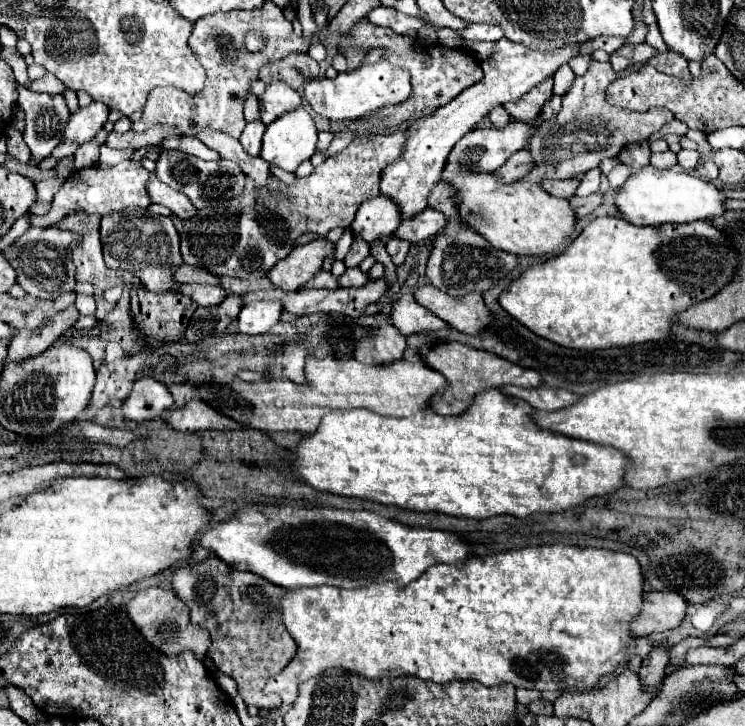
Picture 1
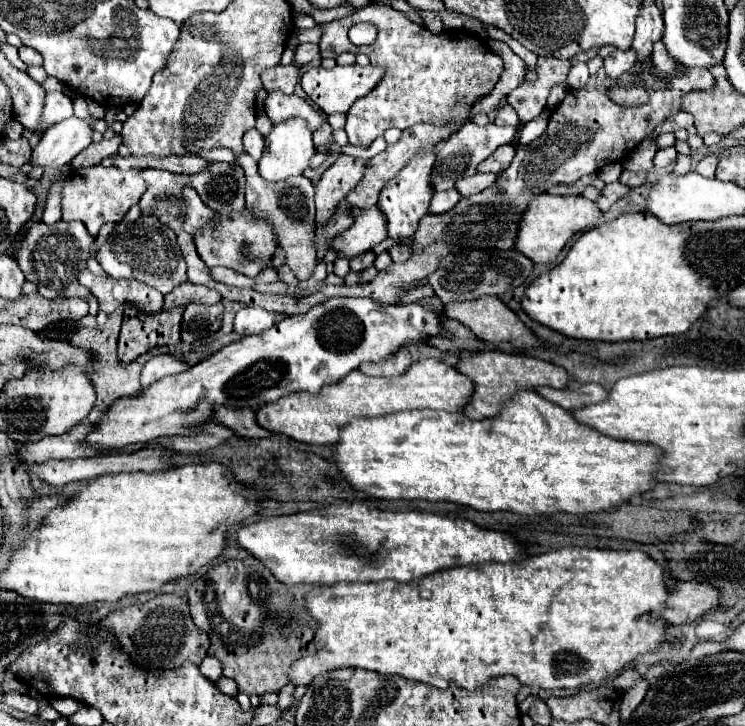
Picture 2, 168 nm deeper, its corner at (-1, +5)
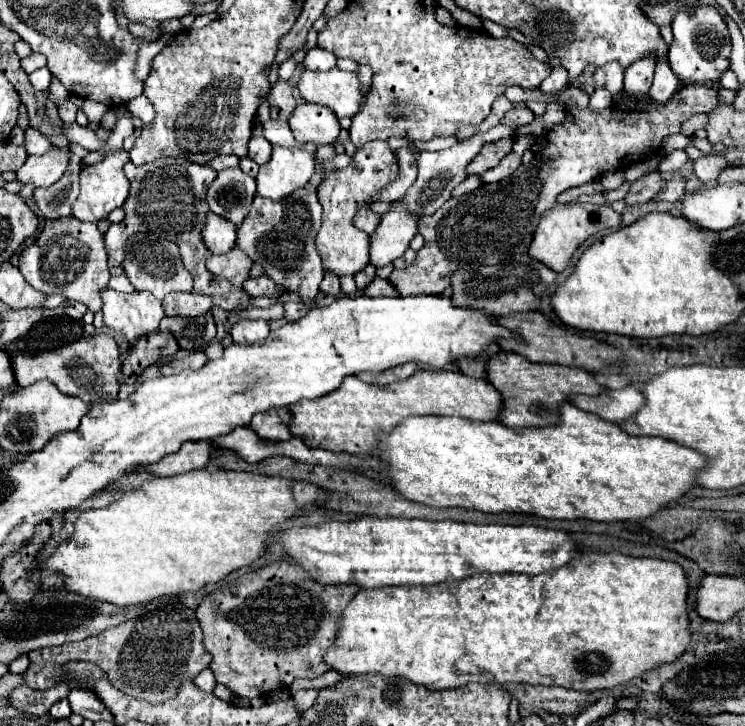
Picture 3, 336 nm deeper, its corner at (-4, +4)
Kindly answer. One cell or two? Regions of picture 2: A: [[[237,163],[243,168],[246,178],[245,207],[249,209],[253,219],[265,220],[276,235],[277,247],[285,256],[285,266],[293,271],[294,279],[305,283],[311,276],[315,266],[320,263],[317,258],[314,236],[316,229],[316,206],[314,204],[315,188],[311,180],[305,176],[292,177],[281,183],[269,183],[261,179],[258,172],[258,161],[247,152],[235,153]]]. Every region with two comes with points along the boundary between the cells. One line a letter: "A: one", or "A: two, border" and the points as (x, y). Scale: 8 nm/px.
A: one

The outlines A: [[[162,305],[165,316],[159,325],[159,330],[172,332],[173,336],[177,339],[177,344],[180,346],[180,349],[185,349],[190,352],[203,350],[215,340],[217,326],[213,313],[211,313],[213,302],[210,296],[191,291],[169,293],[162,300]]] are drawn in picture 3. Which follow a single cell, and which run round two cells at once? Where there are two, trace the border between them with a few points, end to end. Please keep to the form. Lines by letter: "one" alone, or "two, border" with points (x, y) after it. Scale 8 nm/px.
A: two, border (210, 312), (190, 317), (182, 315), (165, 316)

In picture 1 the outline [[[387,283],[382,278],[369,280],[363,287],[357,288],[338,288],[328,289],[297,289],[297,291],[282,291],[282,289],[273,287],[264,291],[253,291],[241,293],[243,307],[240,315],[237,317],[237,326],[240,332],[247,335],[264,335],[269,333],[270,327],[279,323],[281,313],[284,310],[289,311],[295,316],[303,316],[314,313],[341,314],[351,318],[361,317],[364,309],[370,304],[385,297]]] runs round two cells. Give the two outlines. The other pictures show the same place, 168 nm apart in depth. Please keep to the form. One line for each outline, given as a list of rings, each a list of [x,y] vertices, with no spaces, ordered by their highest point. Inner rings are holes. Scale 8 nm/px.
[[[382,278],[377,280],[369,280],[367,284],[363,287],[357,288],[338,288],[328,290],[328,289],[297,289],[297,291],[282,291],[282,289],[273,287],[269,290],[264,291],[253,291],[253,292],[243,292],[241,293],[242,303],[247,304],[252,301],[257,301],[261,299],[273,300],[277,299],[282,301],[283,309],[289,311],[295,316],[303,316],[314,313],[326,313],[326,314],[341,314],[351,318],[361,317],[364,309],[370,304],[375,303],[380,300],[380,298],[385,297],[385,289],[387,288],[387,283],[384,282]]]
[[[261,299],[243,304],[236,320],[237,329],[247,335],[264,335],[269,333],[272,325],[279,323],[282,311],[282,301],[277,299]]]

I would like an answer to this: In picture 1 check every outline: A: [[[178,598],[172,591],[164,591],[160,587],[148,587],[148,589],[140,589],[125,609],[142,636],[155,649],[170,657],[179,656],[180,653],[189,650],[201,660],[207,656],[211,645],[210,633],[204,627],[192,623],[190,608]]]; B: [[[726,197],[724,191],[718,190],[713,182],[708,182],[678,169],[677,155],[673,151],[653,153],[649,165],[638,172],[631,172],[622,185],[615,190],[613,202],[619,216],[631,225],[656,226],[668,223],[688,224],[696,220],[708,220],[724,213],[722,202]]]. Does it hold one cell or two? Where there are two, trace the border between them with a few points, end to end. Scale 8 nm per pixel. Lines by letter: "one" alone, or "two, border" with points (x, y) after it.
A: one
B: two, border (649, 164), (660, 169), (669, 167), (677, 169)

